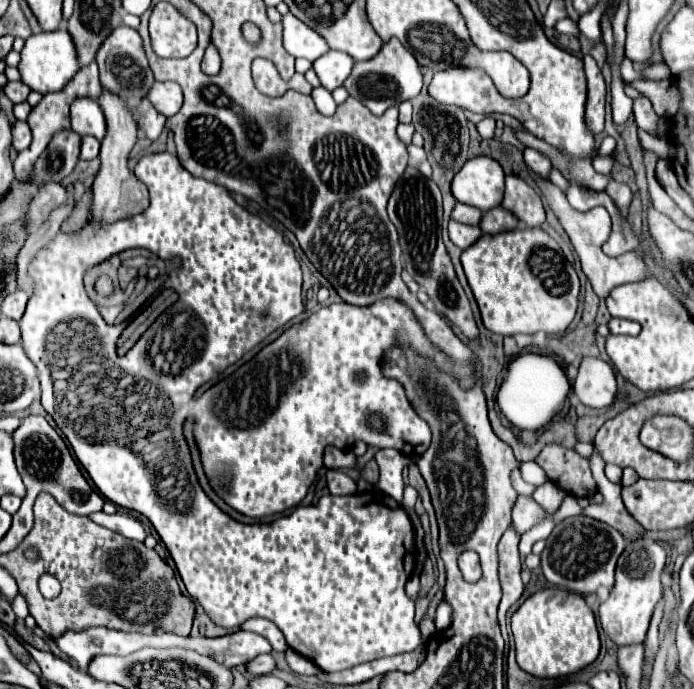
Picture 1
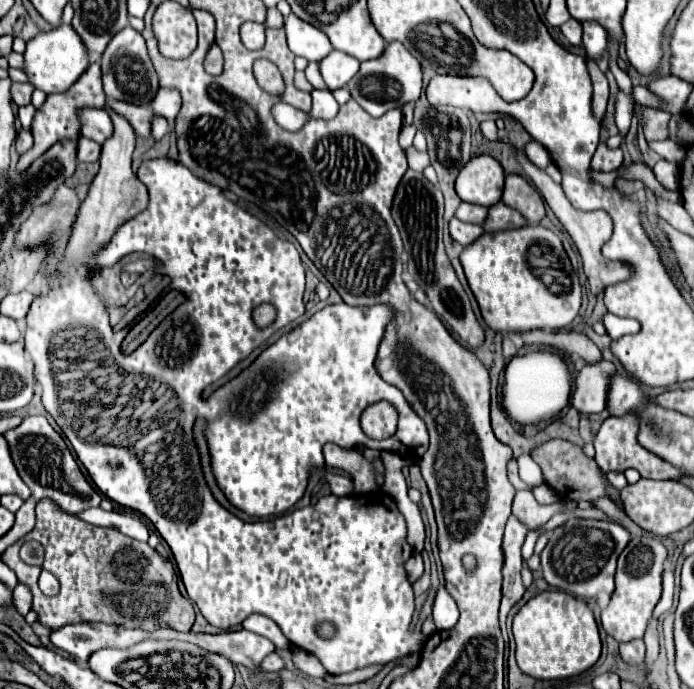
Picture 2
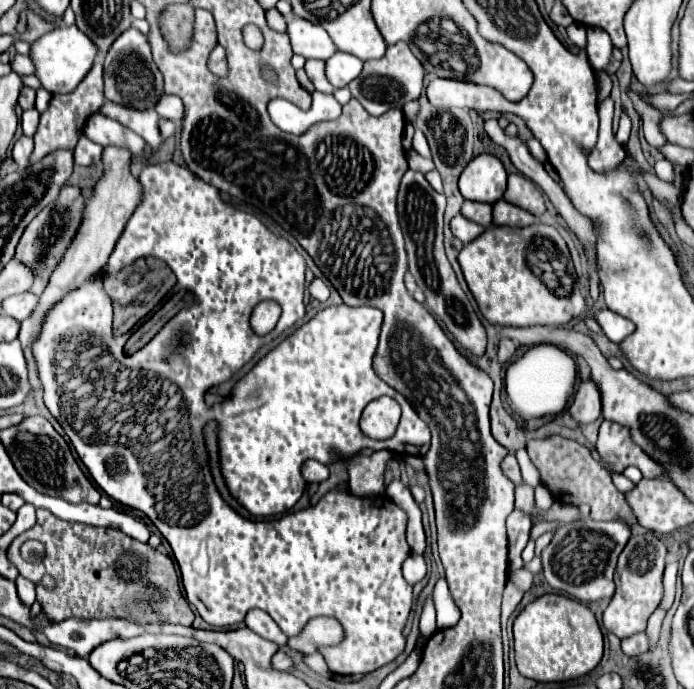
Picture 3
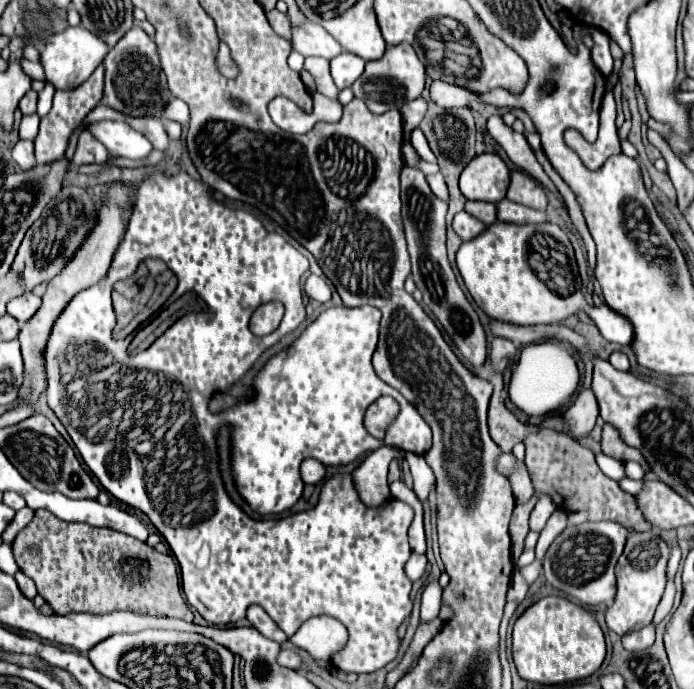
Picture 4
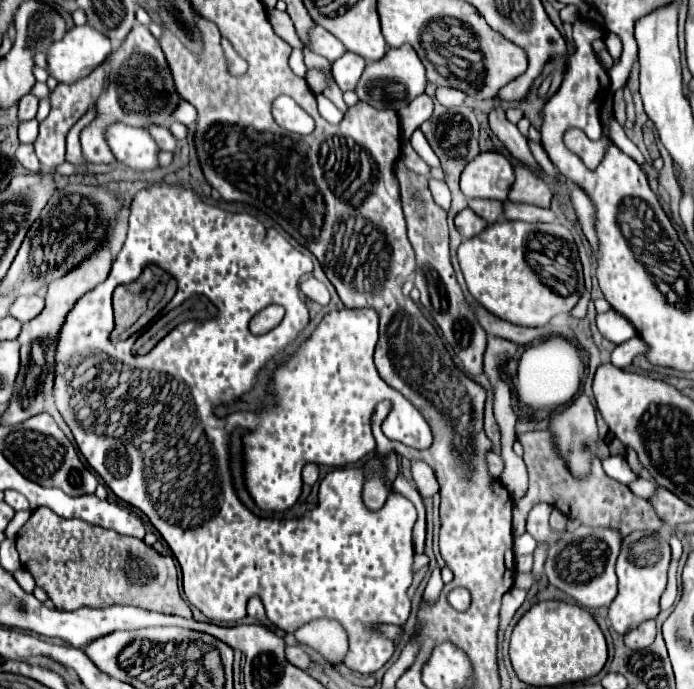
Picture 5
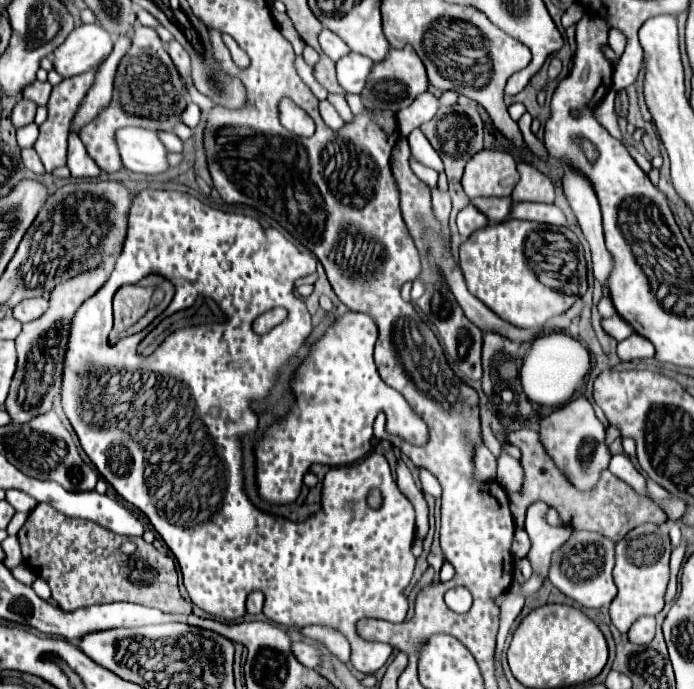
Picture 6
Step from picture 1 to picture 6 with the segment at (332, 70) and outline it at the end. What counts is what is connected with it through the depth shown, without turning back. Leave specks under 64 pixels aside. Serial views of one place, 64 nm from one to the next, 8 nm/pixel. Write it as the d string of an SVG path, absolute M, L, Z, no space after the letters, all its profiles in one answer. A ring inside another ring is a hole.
M354 52L340 58L336 62L336 76L338 76L340 86L350 94L360 94L372 70L372 64L374 64L372 60L368 60L362 54L354 54Z

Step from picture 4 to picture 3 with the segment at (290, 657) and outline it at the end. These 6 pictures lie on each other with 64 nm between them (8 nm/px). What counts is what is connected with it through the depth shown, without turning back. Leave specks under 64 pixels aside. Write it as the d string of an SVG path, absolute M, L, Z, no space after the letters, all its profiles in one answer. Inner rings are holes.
M278 650L278 652L272 656L272 668L274 668L274 670L282 670L282 672L290 672L290 670L292 670L292 660L290 660L282 650Z

